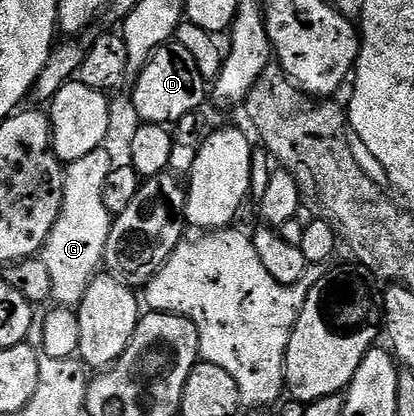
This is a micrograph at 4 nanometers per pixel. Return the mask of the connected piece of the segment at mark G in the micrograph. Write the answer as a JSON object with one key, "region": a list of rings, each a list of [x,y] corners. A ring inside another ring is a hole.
{"region":[[[108,147],[91,150],[91,154],[71,162],[65,168],[63,182],[63,206],[47,242],[42,246],[39,259],[51,273],[51,300],[54,305],[76,309],[87,286],[94,276],[102,271],[105,263],[107,234],[111,234],[114,217],[110,216],[107,206],[103,206],[103,182],[115,166],[109,157]]]}

